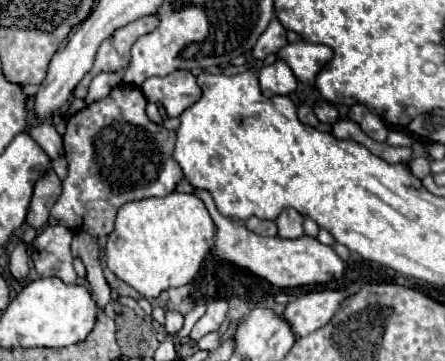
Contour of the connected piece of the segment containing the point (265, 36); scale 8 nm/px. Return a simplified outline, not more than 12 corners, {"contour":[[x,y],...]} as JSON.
{"contour":[[273,16],[253,56],[263,60],[287,44],[285,28]]}

